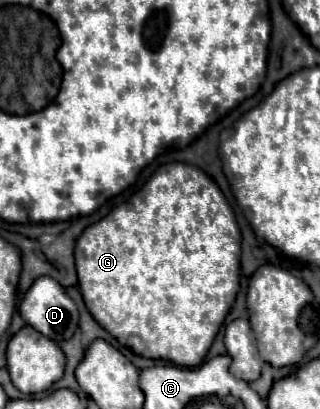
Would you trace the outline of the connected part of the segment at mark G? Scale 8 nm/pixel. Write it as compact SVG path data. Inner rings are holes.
M167 163L159 169L157 175L153 175L147 185L141 189L141 209L135 207L117 207L107 217L103 217L99 223L89 225L77 239L75 245L75 267L79 277L79 289L83 293L85 305L89 313L95 317L95 321L107 329L121 345L131 347L137 355L149 357L149 359L167 359L175 365L183 367L195 367L203 361L205 353L209 351L221 323L225 321L225 315L231 309L231 303L235 301L235 295L239 291L239 257L241 257L241 233L235 221L235 215L223 197L221 189L211 177L205 177L205 173L193 165L187 163Z

